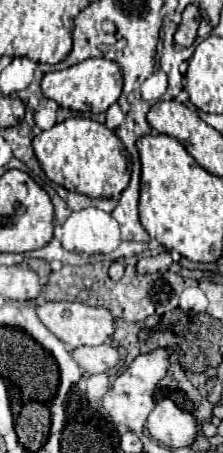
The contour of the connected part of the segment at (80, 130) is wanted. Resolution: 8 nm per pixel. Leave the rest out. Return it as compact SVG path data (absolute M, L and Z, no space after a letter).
M70 117L56 123L52 129L36 135L32 147L46 177L68 191L88 197L118 197L130 183L124 143L112 129L94 119Z

